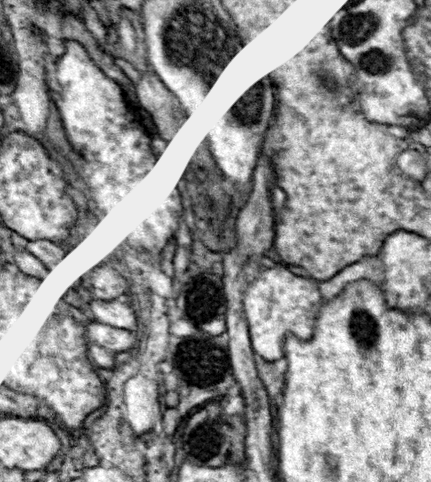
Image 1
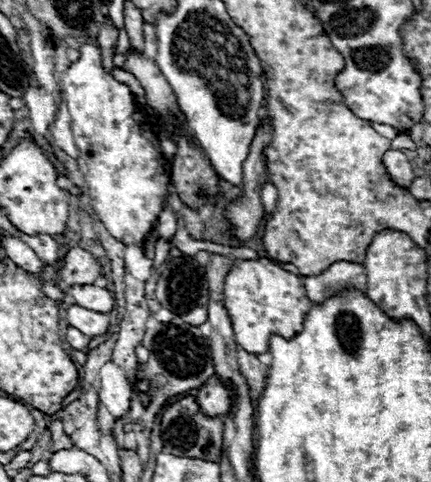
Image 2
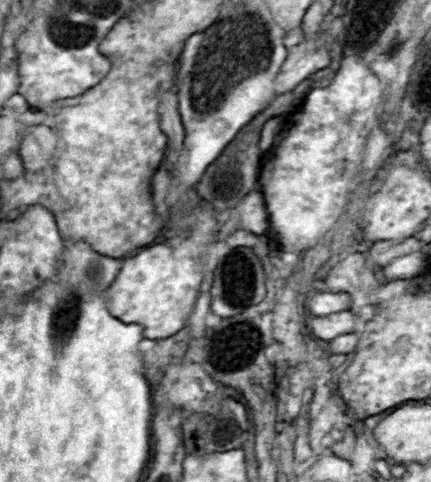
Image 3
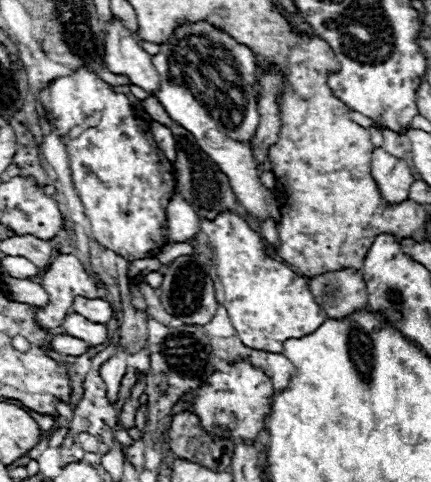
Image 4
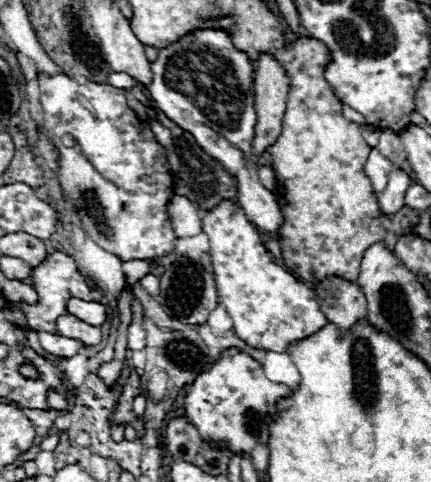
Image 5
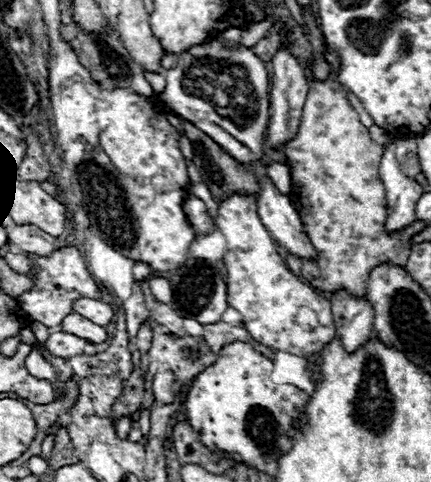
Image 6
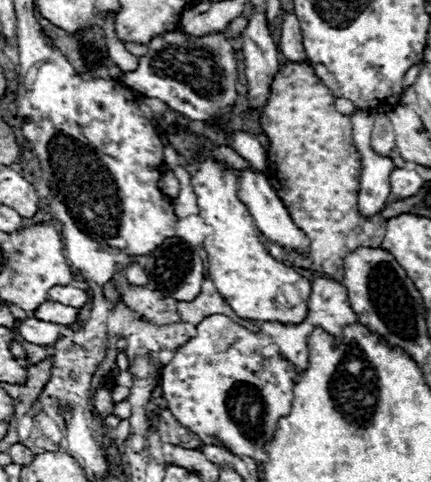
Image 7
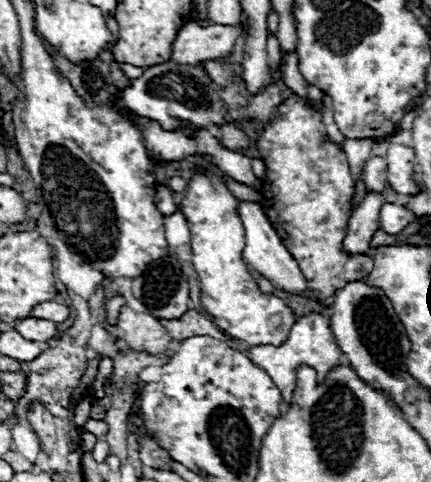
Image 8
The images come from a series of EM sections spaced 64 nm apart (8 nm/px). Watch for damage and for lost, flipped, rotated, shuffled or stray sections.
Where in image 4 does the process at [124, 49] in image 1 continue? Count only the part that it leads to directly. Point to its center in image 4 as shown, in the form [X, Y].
[119, 6]

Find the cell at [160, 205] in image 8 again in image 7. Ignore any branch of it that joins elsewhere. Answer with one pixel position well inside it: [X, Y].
[170, 185]

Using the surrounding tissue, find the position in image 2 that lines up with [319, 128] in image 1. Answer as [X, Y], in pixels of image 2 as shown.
[310, 121]

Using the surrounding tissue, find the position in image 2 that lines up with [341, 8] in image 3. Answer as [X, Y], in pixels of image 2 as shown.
[106, 5]

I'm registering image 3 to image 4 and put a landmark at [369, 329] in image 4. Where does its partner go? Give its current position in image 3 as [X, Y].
[55, 310]

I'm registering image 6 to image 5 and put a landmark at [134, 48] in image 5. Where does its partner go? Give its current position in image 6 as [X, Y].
[154, 46]

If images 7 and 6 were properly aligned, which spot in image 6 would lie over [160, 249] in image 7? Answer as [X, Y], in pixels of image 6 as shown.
[181, 269]

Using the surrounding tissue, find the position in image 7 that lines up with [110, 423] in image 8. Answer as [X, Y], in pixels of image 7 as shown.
[128, 406]

